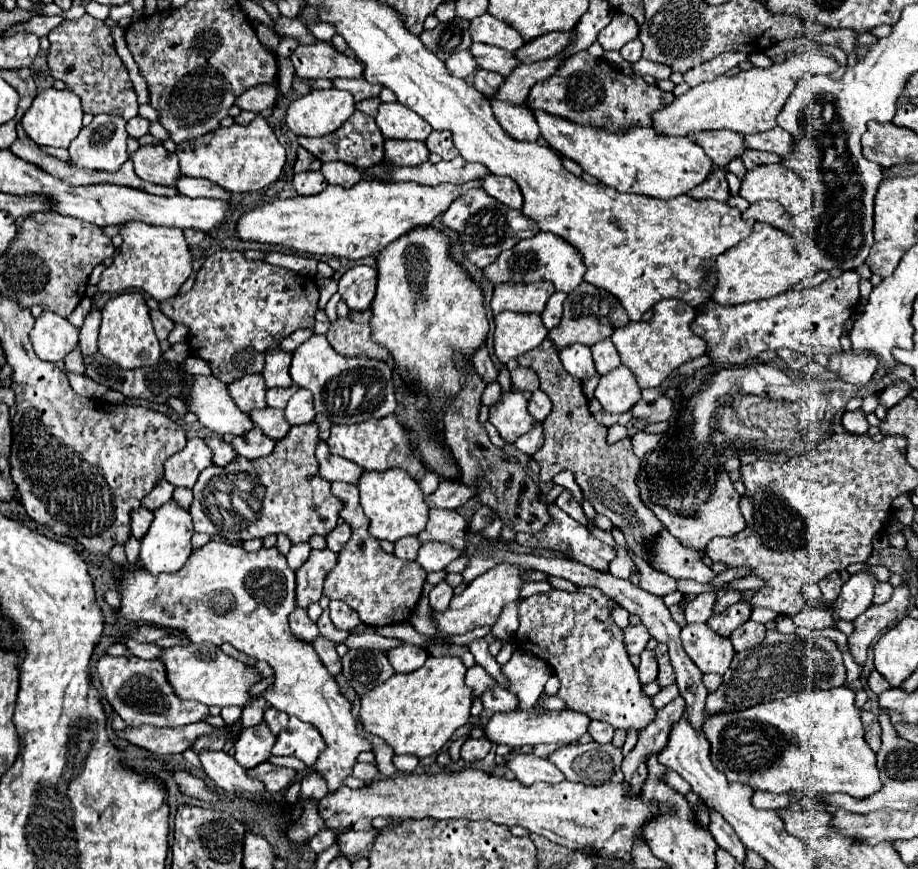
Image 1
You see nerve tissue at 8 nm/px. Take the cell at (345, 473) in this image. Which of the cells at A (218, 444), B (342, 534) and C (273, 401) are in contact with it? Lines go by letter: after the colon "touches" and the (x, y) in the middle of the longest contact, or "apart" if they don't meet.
A: apart
B: apart
C: apart

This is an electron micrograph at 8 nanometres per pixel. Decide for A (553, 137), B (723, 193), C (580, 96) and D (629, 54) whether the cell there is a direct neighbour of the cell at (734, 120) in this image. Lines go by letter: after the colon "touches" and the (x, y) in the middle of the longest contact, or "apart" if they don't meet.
A: touches (667, 136)
B: apart
C: touches (660, 109)
D: apart

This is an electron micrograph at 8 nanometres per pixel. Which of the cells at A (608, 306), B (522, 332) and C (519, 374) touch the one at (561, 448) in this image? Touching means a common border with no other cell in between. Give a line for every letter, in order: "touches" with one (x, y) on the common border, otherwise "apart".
A: touches (553, 343)
B: touches (531, 349)
C: touches (533, 371)

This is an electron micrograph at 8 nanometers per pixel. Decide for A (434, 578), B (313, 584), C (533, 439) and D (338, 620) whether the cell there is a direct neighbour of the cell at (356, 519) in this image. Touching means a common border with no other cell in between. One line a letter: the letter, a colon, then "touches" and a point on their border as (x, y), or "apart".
A: touches (424, 582)
B: touches (328, 573)
C: apart
D: touches (350, 606)

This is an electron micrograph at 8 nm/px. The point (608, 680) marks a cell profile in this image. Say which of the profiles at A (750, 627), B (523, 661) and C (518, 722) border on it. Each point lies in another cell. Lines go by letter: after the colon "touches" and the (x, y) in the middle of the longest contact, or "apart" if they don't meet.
A: apart
B: touches (537, 657)
C: touches (581, 713)

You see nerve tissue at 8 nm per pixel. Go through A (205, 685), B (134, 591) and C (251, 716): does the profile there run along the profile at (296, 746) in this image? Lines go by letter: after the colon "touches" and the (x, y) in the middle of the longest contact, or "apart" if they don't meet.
A: apart
B: touches (317, 731)
C: apart

